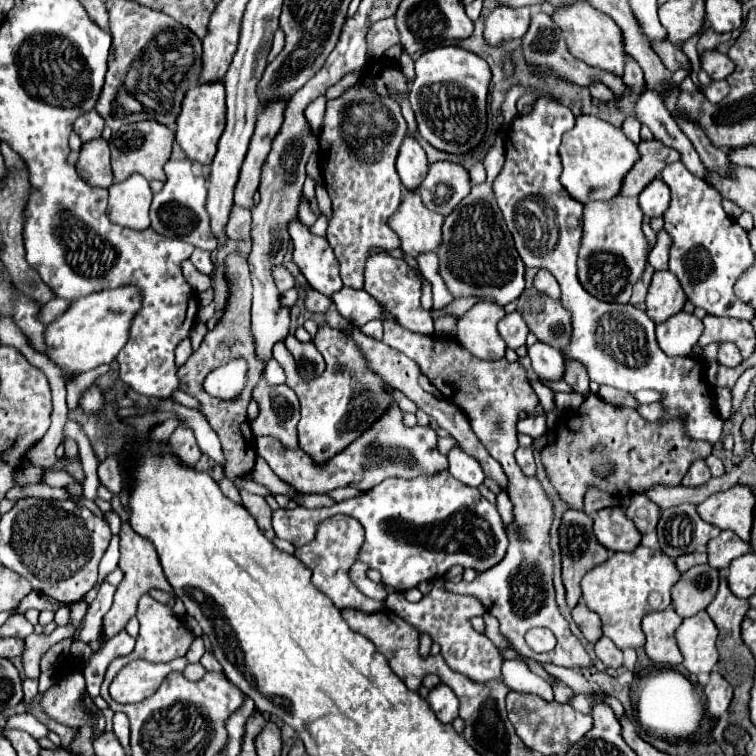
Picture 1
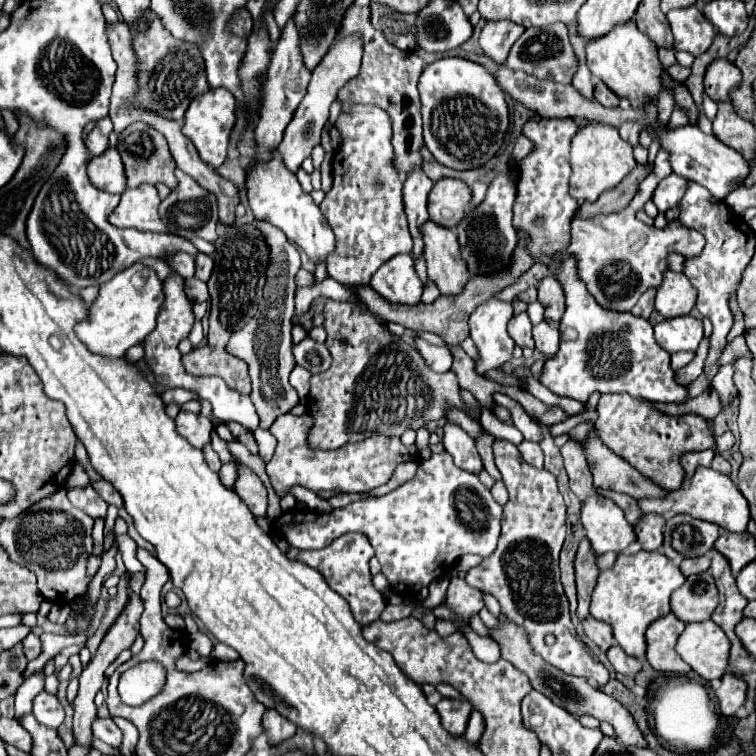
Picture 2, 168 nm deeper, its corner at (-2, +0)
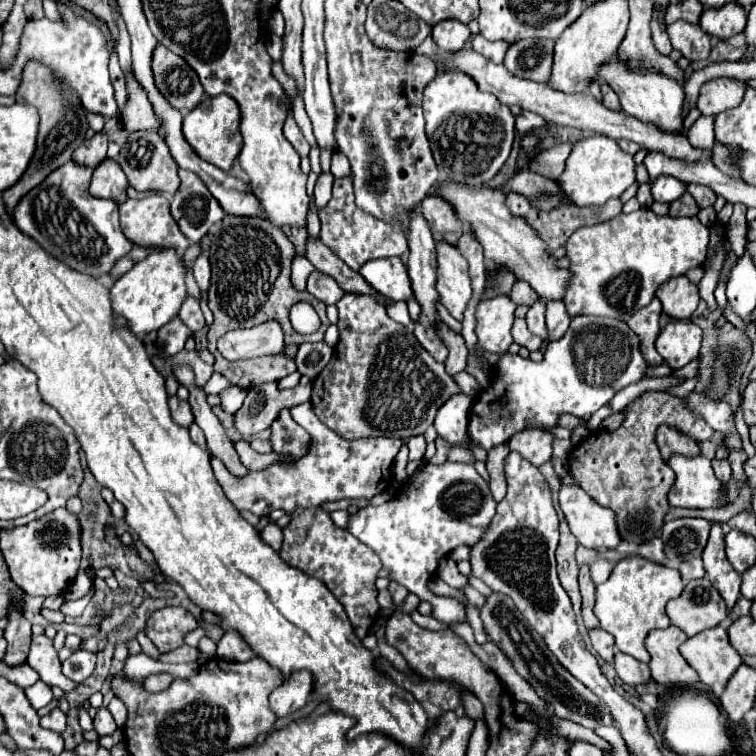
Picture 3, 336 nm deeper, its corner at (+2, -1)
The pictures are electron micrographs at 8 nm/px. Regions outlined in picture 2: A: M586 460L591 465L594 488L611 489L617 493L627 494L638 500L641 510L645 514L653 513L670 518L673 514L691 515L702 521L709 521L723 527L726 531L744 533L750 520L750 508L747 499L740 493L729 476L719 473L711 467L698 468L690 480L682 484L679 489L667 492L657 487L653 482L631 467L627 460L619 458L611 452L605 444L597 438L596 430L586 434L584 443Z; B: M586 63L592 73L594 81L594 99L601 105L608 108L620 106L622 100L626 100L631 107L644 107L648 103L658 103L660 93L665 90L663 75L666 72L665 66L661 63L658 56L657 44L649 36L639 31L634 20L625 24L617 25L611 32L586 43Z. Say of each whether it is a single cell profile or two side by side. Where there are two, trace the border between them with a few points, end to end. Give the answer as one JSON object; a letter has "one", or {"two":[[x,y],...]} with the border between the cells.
{"A":{"two":[[668,494],[662,497],[645,497],[638,500]]},"B":{"two":[[595,79],[601,80],[622,99]]}}

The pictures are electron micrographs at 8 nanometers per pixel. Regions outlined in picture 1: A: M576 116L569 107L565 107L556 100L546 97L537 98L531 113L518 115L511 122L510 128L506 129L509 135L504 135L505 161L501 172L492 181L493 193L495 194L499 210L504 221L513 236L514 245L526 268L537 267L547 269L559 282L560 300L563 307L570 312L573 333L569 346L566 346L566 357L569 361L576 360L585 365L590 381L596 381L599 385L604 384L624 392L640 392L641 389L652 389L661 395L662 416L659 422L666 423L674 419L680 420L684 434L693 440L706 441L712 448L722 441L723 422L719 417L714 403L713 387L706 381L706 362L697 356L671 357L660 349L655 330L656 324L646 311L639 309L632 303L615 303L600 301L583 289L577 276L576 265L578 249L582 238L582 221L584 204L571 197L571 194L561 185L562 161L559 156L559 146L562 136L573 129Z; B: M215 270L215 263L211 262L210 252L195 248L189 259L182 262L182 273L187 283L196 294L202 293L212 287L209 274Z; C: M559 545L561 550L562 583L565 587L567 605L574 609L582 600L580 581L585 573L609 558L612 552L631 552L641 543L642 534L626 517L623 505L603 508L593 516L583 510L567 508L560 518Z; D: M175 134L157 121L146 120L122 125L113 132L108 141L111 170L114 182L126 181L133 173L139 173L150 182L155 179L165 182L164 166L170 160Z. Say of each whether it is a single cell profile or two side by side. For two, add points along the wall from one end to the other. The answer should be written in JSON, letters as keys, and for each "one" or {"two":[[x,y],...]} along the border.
{"A":"one","B":{"two":[[189,258],[201,272],[208,275]]},"C":{"two":[[592,516],[592,529],[596,540],[611,552]]},"D":"one"}

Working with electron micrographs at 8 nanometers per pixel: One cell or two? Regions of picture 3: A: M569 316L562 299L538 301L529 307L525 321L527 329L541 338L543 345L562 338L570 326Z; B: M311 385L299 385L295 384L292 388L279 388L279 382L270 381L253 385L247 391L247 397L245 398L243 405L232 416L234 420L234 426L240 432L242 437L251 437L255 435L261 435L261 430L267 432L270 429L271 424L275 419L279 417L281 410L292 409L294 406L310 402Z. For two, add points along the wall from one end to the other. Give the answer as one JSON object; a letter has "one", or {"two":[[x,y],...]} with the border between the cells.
{"A":{"two":[[544,301],[544,319],[549,340]]},"B":"one"}

